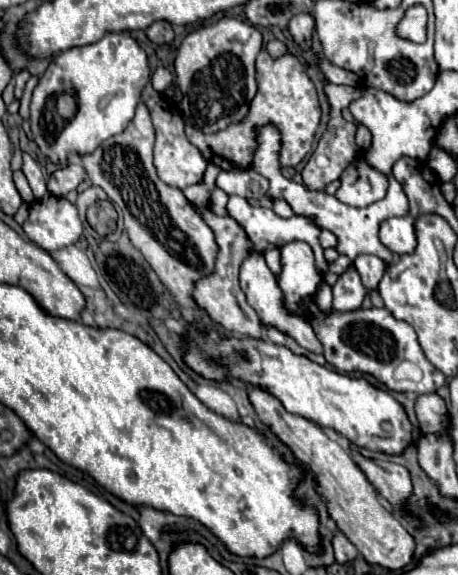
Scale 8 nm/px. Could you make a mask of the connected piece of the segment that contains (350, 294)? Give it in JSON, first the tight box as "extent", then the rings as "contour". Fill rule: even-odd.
{"extent":[334,269,366,311],"contour":[[[348,269],[344,275],[338,277],[334,285],[334,309],[336,311],[356,311],[360,309],[362,301],[366,297],[366,287],[360,281],[360,275],[356,269]]]}

